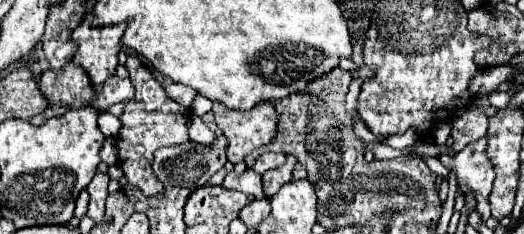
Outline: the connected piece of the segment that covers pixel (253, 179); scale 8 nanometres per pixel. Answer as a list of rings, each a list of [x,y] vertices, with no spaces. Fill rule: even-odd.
[[[247,169],[243,175],[237,175],[235,171],[227,173],[225,181],[223,181],[223,187],[225,189],[235,189],[235,191],[241,191],[241,193],[249,193],[253,195],[255,199],[261,199],[263,197],[263,187],[261,187],[261,175],[257,175],[255,171]]]

